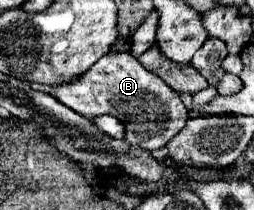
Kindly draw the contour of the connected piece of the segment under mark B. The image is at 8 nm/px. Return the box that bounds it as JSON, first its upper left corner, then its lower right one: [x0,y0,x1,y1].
[40,52,188,150]

